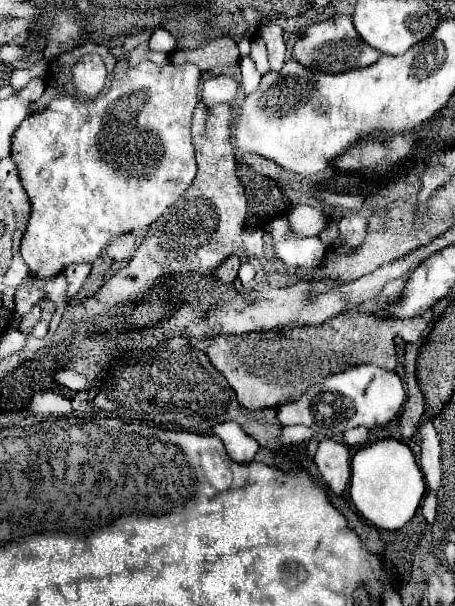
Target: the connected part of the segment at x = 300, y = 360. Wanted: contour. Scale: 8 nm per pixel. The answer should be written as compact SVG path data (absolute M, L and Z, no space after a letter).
M429 309L417 318L389 318L385 326L377 326L373 318L349 320L347 316L337 316L319 326L297 326L283 332L271 330L239 336L219 334L219 338L209 340L207 356L237 392L239 404L247 410L259 410L279 406L289 398L299 398L311 384L323 380L331 372L337 372L345 364L367 362L385 370L395 370L395 336L401 336L406 343L418 343L431 325L432 318L433 313Z

